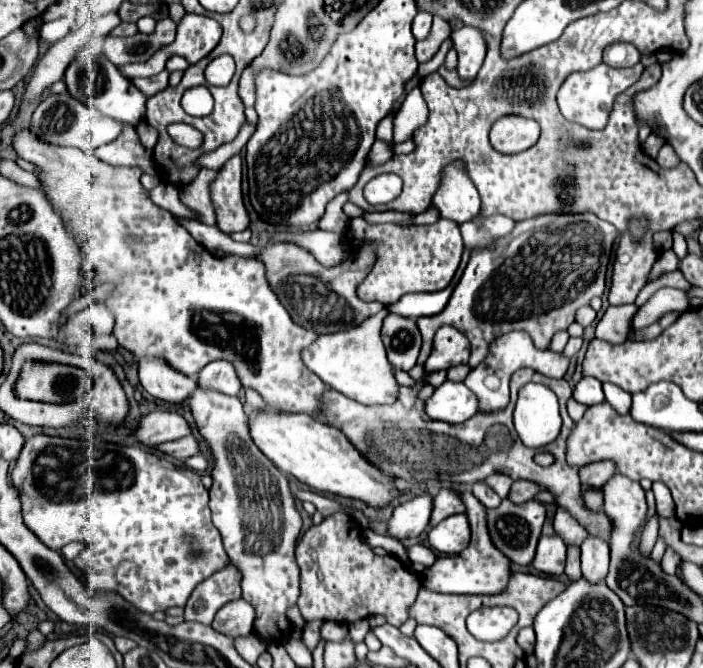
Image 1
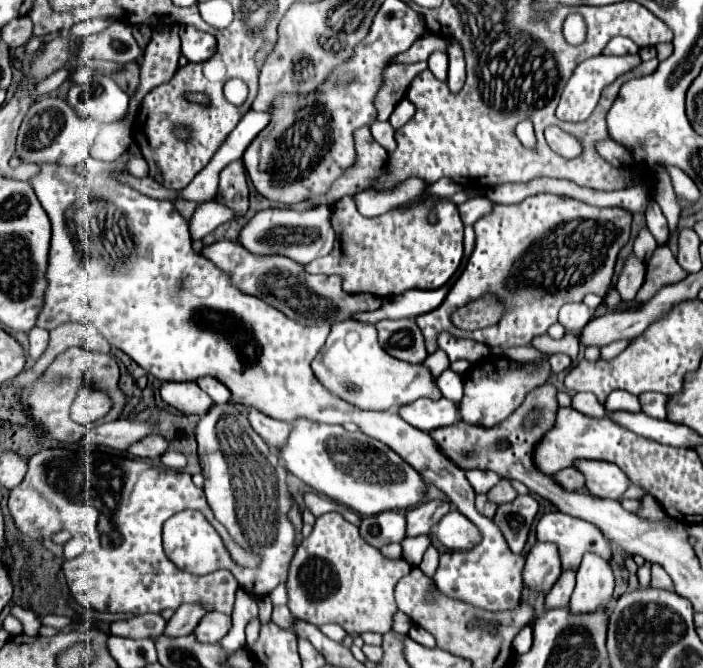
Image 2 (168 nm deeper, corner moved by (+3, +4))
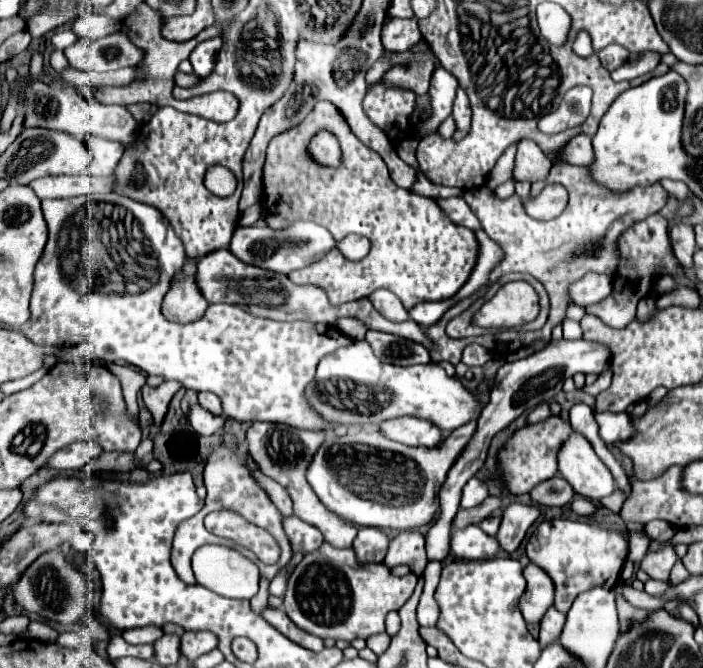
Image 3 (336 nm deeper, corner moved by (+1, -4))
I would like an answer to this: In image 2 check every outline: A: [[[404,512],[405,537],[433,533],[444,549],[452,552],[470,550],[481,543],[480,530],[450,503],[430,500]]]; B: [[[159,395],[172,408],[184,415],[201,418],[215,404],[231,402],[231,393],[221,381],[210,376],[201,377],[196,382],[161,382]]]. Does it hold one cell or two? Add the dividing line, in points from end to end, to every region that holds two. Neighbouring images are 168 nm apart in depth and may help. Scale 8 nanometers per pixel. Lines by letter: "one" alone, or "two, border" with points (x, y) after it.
A: two, border (452, 507), (436, 523), (432, 532)
B: two, border (194, 382), (205, 392), (215, 403)

